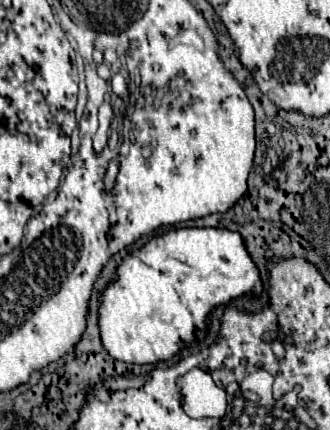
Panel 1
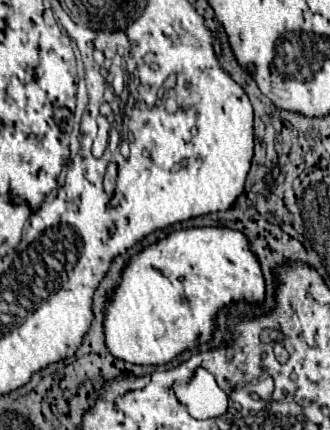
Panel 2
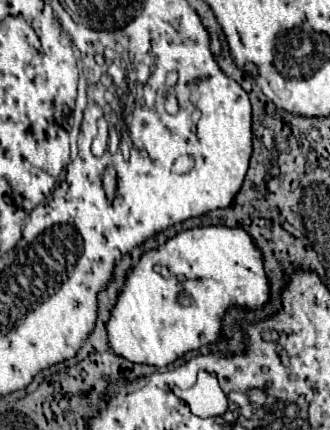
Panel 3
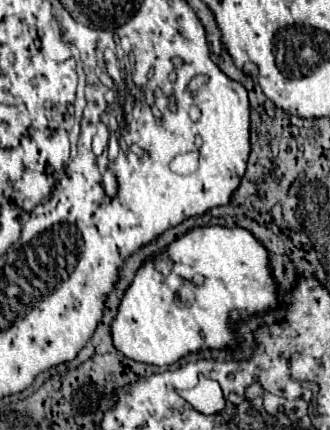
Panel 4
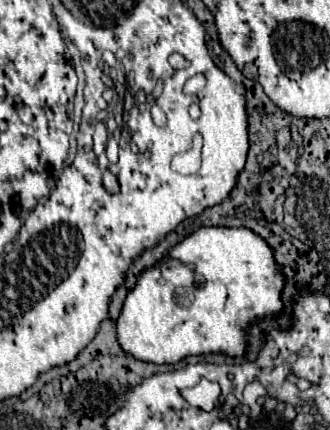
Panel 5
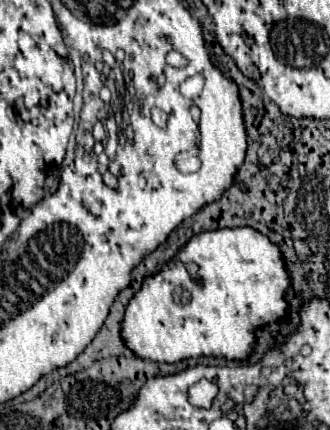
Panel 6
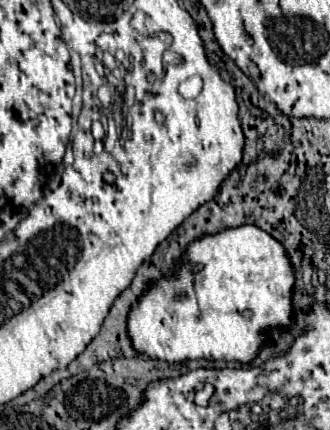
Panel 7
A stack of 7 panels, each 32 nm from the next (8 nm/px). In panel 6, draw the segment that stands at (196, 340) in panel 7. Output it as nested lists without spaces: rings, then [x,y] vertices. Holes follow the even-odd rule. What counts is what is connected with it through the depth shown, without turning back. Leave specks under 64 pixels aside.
[[[250,226],[220,228],[220,232],[200,232],[200,236],[188,240],[188,244],[176,252],[176,258],[158,274],[144,278],[142,288],[128,302],[122,322],[122,338],[136,356],[154,362],[172,364],[200,356],[248,360],[256,346],[256,330],[266,324],[286,320],[288,288],[290,274],[286,270],[282,252],[266,234]]]

